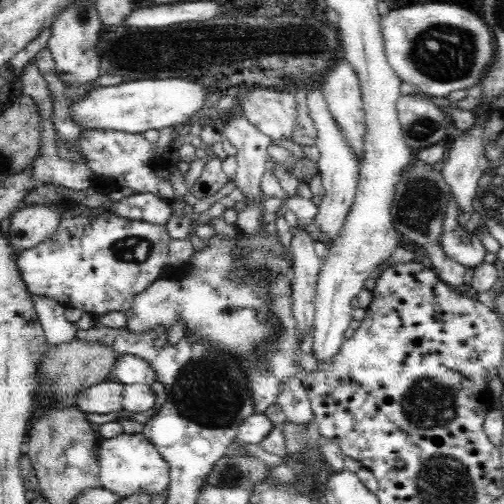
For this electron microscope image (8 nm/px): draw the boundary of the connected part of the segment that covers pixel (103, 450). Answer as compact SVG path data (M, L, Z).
M129 428L120 436L105 439L98 447L97 458L102 487L122 498L146 492L154 499L169 485L169 464L140 429Z

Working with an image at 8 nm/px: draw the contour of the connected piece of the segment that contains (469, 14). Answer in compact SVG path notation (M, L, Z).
M416 4L380 18L385 56L401 82L418 86L423 96L443 101L450 92L479 84L494 60L493 35L482 15L464 4Z

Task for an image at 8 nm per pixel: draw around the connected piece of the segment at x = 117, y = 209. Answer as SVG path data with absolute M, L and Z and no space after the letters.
M134 194L113 202L108 211L126 220L143 220L165 226L172 218L174 205L173 202L166 203L156 195Z

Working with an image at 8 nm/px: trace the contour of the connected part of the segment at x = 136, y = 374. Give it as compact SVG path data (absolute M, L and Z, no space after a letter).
M120 354L112 366L112 380L123 386L130 384L144 384L152 386L157 381L155 370L141 358L131 354Z

